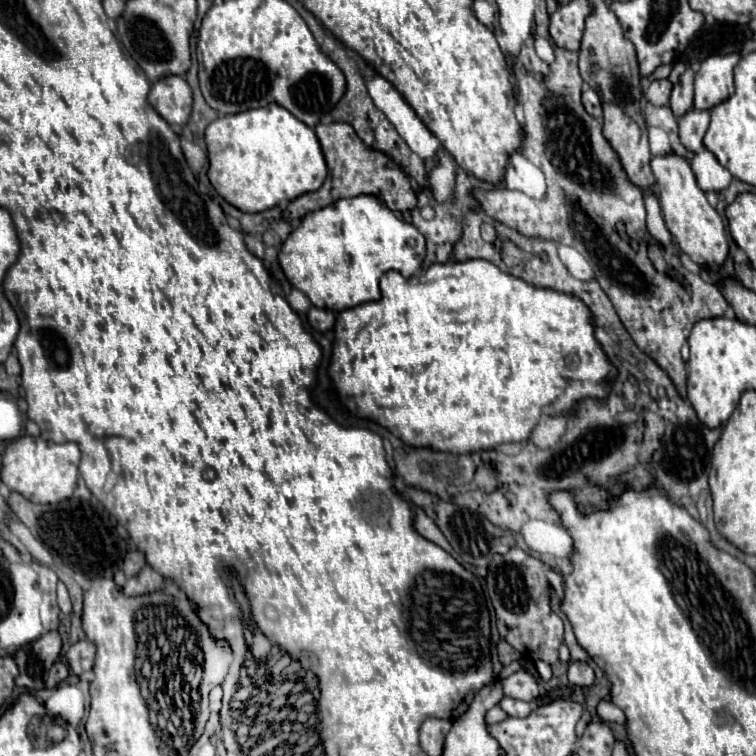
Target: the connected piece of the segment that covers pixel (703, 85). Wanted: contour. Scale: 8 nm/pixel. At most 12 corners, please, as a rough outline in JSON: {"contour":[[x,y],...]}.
{"contour":[[740,53],[706,58],[694,78],[694,106],[734,93]]}

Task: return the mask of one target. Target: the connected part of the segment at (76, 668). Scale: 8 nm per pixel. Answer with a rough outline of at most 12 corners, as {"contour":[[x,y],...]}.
{"contour":[[78,640],[68,650],[68,662],[76,676],[94,668],[96,646]]}

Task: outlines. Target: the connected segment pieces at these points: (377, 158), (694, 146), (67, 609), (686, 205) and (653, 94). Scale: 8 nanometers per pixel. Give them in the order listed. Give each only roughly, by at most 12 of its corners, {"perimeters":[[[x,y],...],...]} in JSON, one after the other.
{"perimeters":[[[316,124],[328,162],[322,188],[292,200],[300,220],[340,198],[416,208],[408,176],[366,148],[350,124]],[[688,110],[678,118],[680,142],[704,150],[708,110]],[[58,584],[58,606],[64,614],[72,612],[66,586]],[[652,156],[664,222],[680,252],[722,266],[728,238],[688,160]],[[654,80],[646,100],[654,106],[666,106],[672,82]]]}

